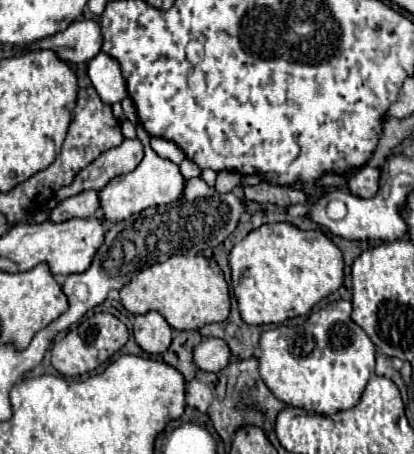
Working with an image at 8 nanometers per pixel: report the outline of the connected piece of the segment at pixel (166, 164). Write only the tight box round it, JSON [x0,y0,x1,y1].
[99,123,185,221]

